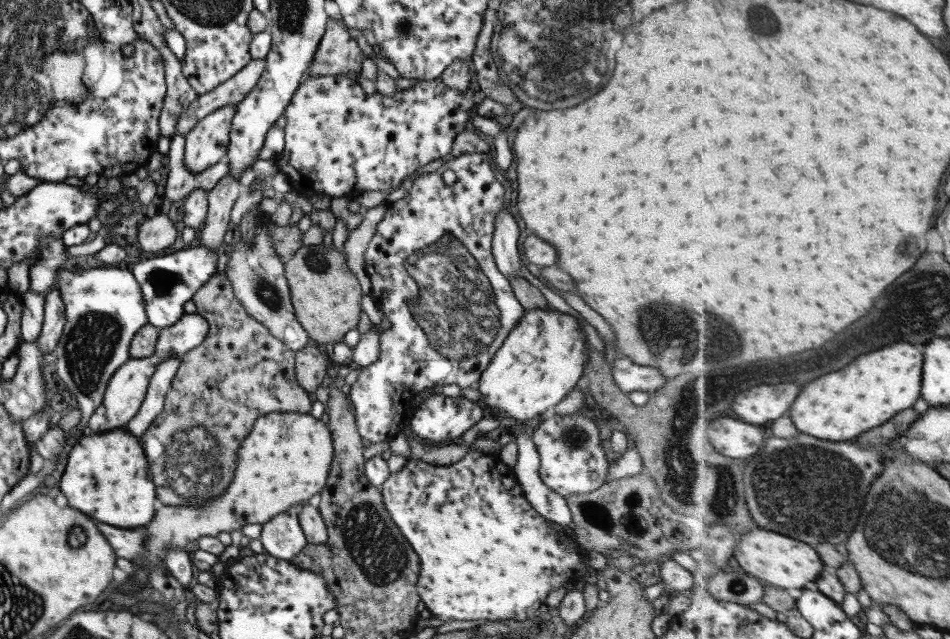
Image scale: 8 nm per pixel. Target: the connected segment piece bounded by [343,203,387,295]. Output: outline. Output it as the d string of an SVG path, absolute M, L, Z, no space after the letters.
M381 203L375 208L367 209L359 223L346 237L343 242L343 252L346 256L346 265L358 280L362 295L370 291L370 280L364 271L364 252L368 242L375 234L377 223L383 219L387 203Z

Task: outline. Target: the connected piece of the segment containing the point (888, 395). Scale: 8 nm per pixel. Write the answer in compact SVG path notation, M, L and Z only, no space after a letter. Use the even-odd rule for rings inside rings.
M893 344L889 348L859 356L855 362L851 362L847 368L839 372L831 372L827 376L813 380L809 386L803 388L801 396L797 398L797 404L793 404L791 416L797 428L805 434L811 434L823 440L833 440L833 442L853 440L859 434L885 424L901 410L909 410L921 398L923 378L923 352L913 344Z

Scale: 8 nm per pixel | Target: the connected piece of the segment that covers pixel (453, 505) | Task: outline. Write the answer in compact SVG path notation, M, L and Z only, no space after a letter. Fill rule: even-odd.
M477 450L469 451L463 455L461 460L449 466L434 466L419 459L407 458L401 470L389 473L389 476L380 484L379 489L387 514L418 557L417 597L427 606L427 610L441 621L449 620L449 618L451 620L481 620L481 618L485 618L485 620L497 620L497 618L525 620L525 618L533 616L533 612L541 606L541 602L545 600L545 594L549 590L561 586L561 582L564 584L579 581L579 578L584 581L587 568L591 568L587 564L588 556L581 556L574 544L568 544L564 538L556 536L548 528L548 521L529 506L519 483L514 478L513 470L501 463L497 455L481 453Z

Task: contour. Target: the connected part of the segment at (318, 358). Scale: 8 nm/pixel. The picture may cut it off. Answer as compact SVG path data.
M305 345L294 352L294 375L303 390L314 392L323 380L327 357L315 345Z

